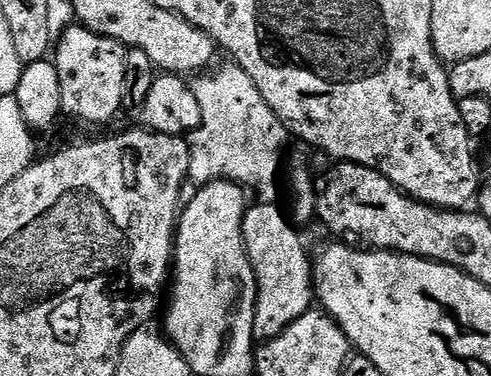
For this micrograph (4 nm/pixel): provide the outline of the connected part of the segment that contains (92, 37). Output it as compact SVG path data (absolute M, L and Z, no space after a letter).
M71 23L60 37L58 34L53 45L53 60L57 79L61 79L63 113L91 125L101 125L121 113L126 54L127 49L119 41L103 37L78 23Z

